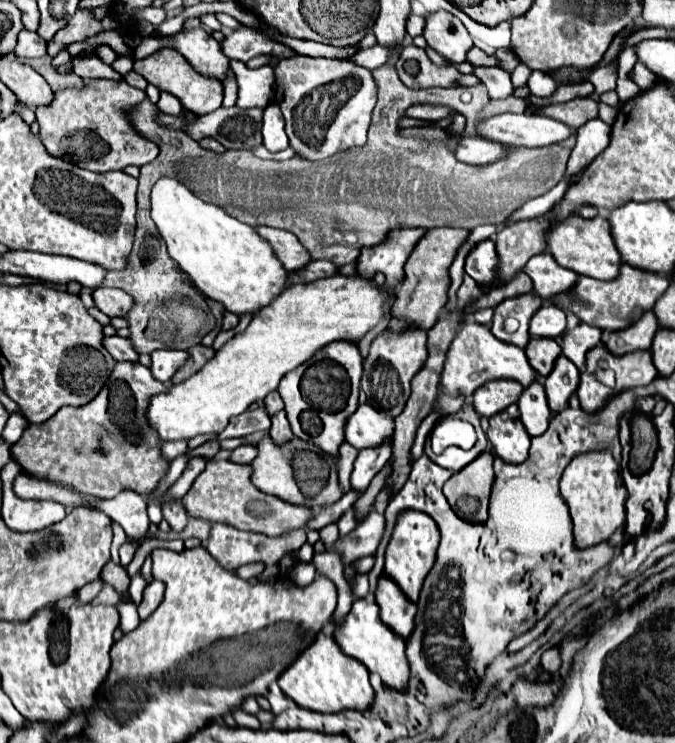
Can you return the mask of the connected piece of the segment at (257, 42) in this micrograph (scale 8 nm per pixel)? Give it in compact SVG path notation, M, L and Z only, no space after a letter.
M246 26L232 32L230 36L224 36L224 40L220 44L222 44L222 52L230 60L240 60L240 62L248 62L250 58L260 56L260 54L274 54L276 58L296 56L296 52L292 48L286 48L280 42L272 42L264 34L260 34L252 28L246 28Z

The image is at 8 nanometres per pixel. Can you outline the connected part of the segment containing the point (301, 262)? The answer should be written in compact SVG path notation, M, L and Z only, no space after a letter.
M260 226L256 230L270 242L270 246L274 248L274 254L278 256L278 260L284 264L288 272L298 272L312 260L306 248L298 242L294 234L286 230L274 230L268 226Z

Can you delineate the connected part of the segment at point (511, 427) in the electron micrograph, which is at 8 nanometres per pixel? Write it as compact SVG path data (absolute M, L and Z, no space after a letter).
M516 404L490 418L488 440L492 442L496 456L508 464L522 464L528 458L530 434L520 422Z

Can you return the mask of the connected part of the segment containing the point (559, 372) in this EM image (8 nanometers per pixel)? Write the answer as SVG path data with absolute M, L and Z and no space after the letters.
M560 356L556 360L552 374L542 380L544 388L546 388L546 396L548 396L548 406L552 412L560 412L568 404L570 396L578 388L578 380L580 380L578 368L574 364L570 364L570 360L566 360L566 356Z

